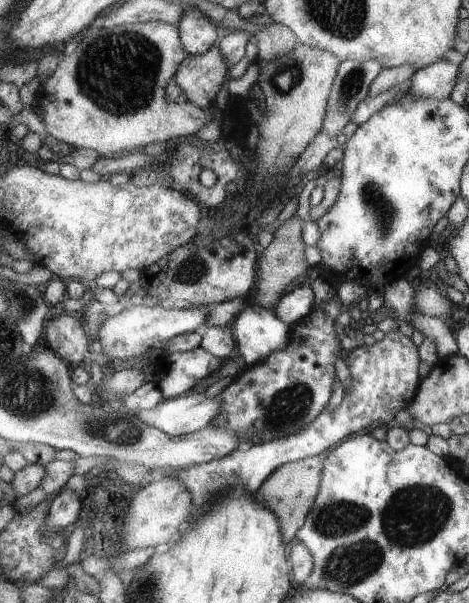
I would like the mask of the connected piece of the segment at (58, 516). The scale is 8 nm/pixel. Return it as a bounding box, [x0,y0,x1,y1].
[44,489,83,531]

